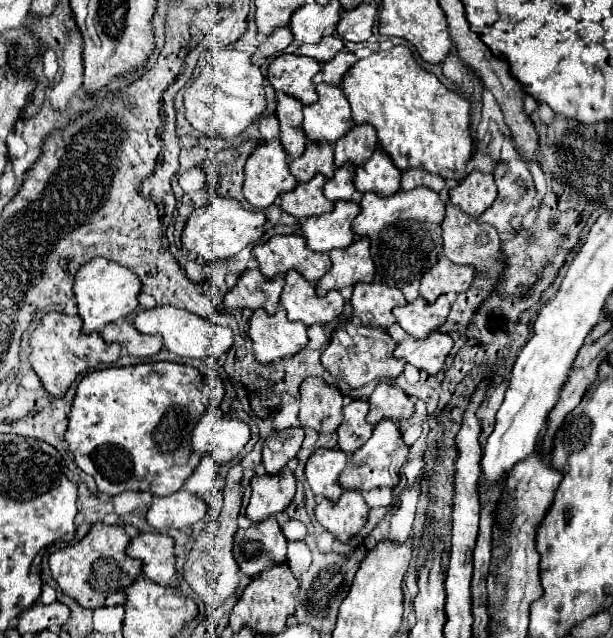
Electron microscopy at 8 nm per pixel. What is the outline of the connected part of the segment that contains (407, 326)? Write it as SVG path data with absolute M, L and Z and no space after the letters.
M440 295L434 303L428 303L422 297L418 297L412 303L394 309L394 317L400 323L400 327L416 339L424 339L432 331L436 331L446 321L448 313L450 303L446 295Z

